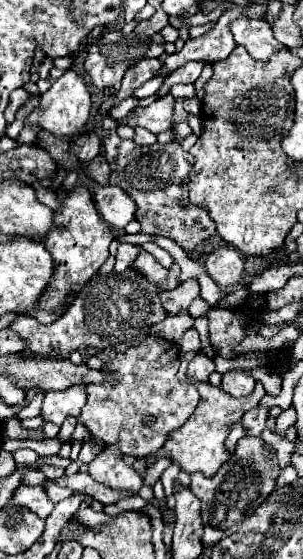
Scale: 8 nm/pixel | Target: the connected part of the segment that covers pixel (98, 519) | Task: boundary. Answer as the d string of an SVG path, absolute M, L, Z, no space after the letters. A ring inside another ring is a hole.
M87 507L85 509L79 509L76 511L72 518L75 518L81 524L94 527L107 523L110 519L112 519L112 516L109 516L104 512L95 512L90 507Z

